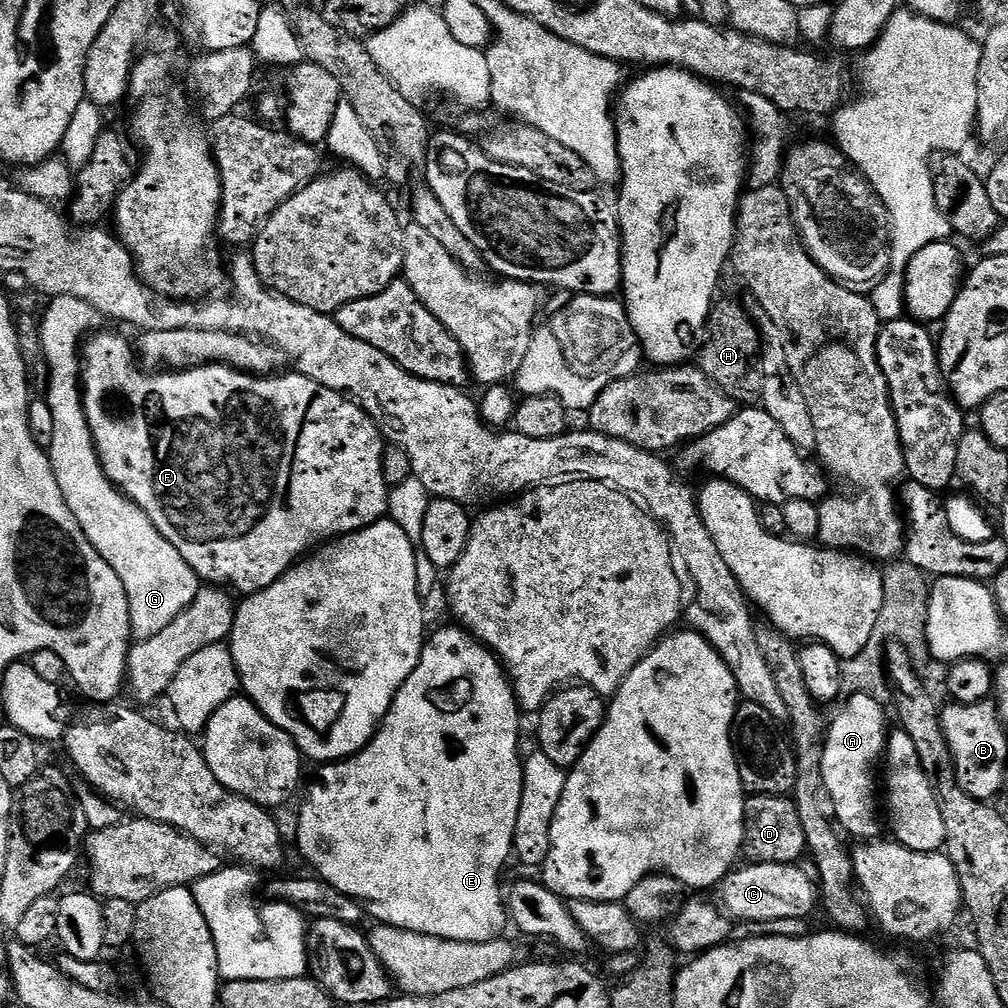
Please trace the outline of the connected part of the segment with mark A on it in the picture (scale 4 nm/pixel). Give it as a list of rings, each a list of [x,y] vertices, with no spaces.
[[[866,694],[848,696],[843,704],[844,709],[833,720],[831,717],[826,728],[822,778],[824,788],[830,790],[830,798],[834,798],[834,810],[839,827],[849,837],[850,835],[857,836],[857,841],[868,842],[879,837],[876,835],[880,832],[880,824],[882,828],[881,817],[880,820],[876,817],[878,776],[877,773],[876,776],[872,773],[872,764],[881,763],[886,751],[890,725],[884,717],[885,705]]]

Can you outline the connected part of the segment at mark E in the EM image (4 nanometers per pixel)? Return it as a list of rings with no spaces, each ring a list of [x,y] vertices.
[[[451,626],[452,628],[440,628],[436,633],[427,637],[424,649],[420,655],[420,661],[415,670],[410,674],[410,678],[406,678],[406,682],[398,690],[398,694],[394,698],[394,702],[390,706],[390,710],[385,714],[383,720],[380,721],[379,728],[376,729],[375,736],[368,741],[367,746],[356,755],[348,757],[347,760],[337,760],[328,762],[323,765],[324,768],[320,772],[320,777],[312,784],[312,789],[308,792],[308,797],[304,800],[304,805],[300,808],[300,825],[296,828],[296,840],[300,843],[300,852],[316,867],[315,875],[326,883],[332,884],[342,894],[346,894],[352,900],[359,900],[364,905],[367,915],[373,916],[373,921],[381,924],[389,924],[395,928],[402,930],[410,930],[418,934],[430,934],[434,938],[442,938],[443,940],[453,940],[454,942],[490,942],[491,940],[501,939],[505,935],[504,927],[509,927],[510,917],[506,911],[506,896],[500,892],[500,871],[504,868],[504,863],[513,855],[513,844],[515,842],[515,826],[518,825],[519,807],[522,806],[522,794],[524,793],[524,760],[520,756],[520,716],[522,717],[522,709],[516,703],[516,694],[512,691],[512,682],[508,678],[507,672],[504,671],[504,665],[501,664],[499,658],[492,653],[488,647],[475,636],[464,631],[459,626]]]

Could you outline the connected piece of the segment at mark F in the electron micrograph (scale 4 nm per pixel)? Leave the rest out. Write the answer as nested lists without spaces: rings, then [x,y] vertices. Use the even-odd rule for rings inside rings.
[[[103,332],[92,338],[97,340],[89,339],[82,348],[84,413],[88,415],[88,425],[96,442],[100,464],[113,484],[142,509],[146,518],[150,518],[150,522],[154,522],[158,534],[162,534],[162,538],[166,538],[170,546],[174,546],[174,550],[178,550],[178,554],[186,558],[186,562],[196,571],[201,581],[212,586],[231,586],[237,593],[240,591],[240,594],[261,592],[266,586],[278,582],[278,578],[282,578],[282,574],[309,550],[325,542],[350,536],[363,528],[369,528],[371,524],[377,524],[389,515],[390,489],[382,474],[386,441],[380,435],[380,427],[375,424],[372,417],[367,416],[363,408],[343,392],[330,390],[308,376],[254,376],[239,372],[237,368],[228,368],[225,364],[203,364],[200,368],[151,372],[142,367],[134,351],[133,341],[131,344],[126,337],[119,336],[116,332]]]

